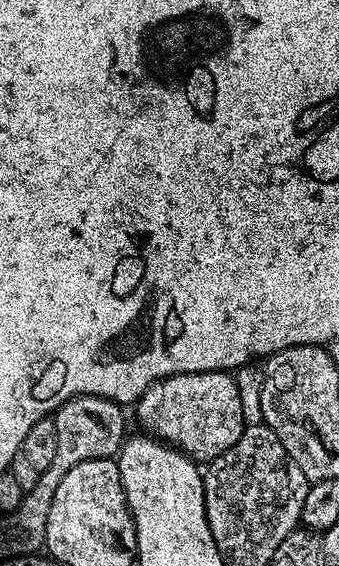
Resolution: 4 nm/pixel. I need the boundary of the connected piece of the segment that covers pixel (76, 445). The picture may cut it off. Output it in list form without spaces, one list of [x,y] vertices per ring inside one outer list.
[[[73,396],[60,405],[54,413],[56,419],[56,445],[52,448],[52,461],[48,469],[39,473],[36,487],[23,493],[23,503],[28,506],[51,504],[62,478],[74,470],[74,466],[88,464],[92,460],[112,460],[126,439],[121,405],[113,404],[102,396]]]

